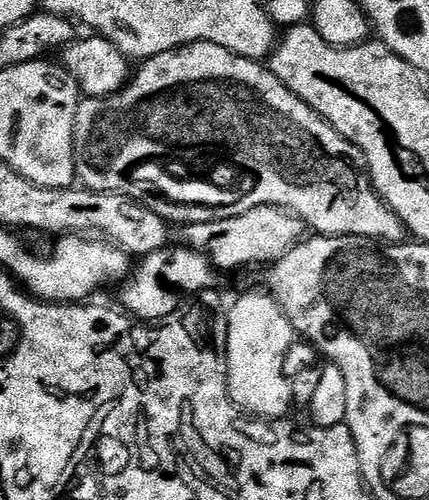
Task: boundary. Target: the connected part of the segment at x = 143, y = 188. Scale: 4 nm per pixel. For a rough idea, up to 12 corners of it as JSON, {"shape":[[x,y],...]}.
{"shape":[[195,42],[84,98],[89,190],[169,223],[216,190],[403,242],[364,154],[267,65]]}

